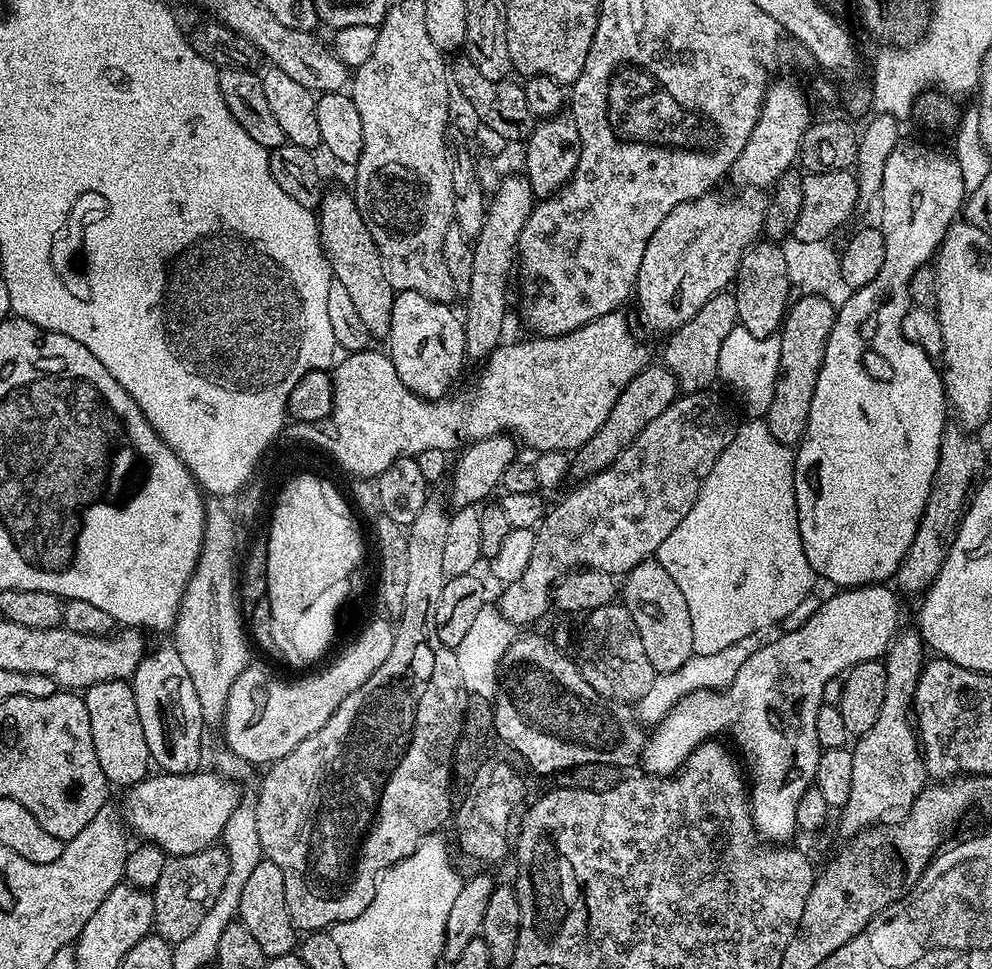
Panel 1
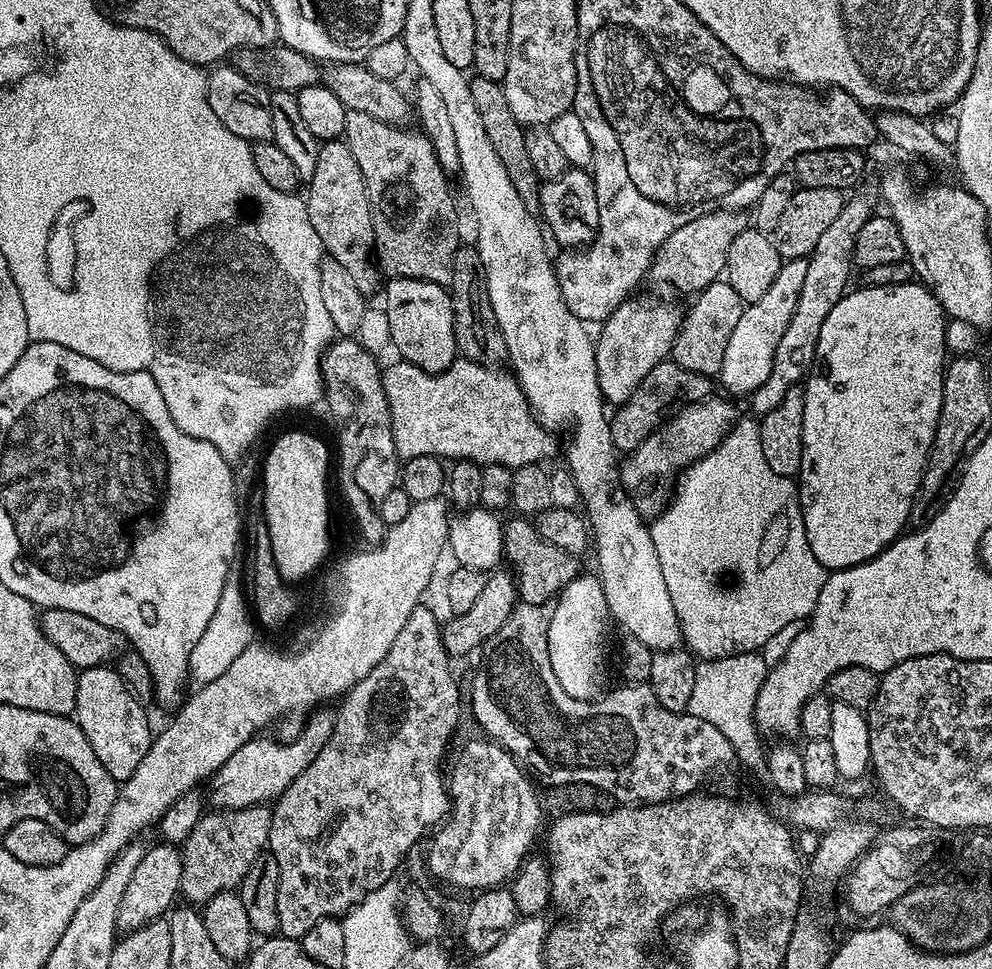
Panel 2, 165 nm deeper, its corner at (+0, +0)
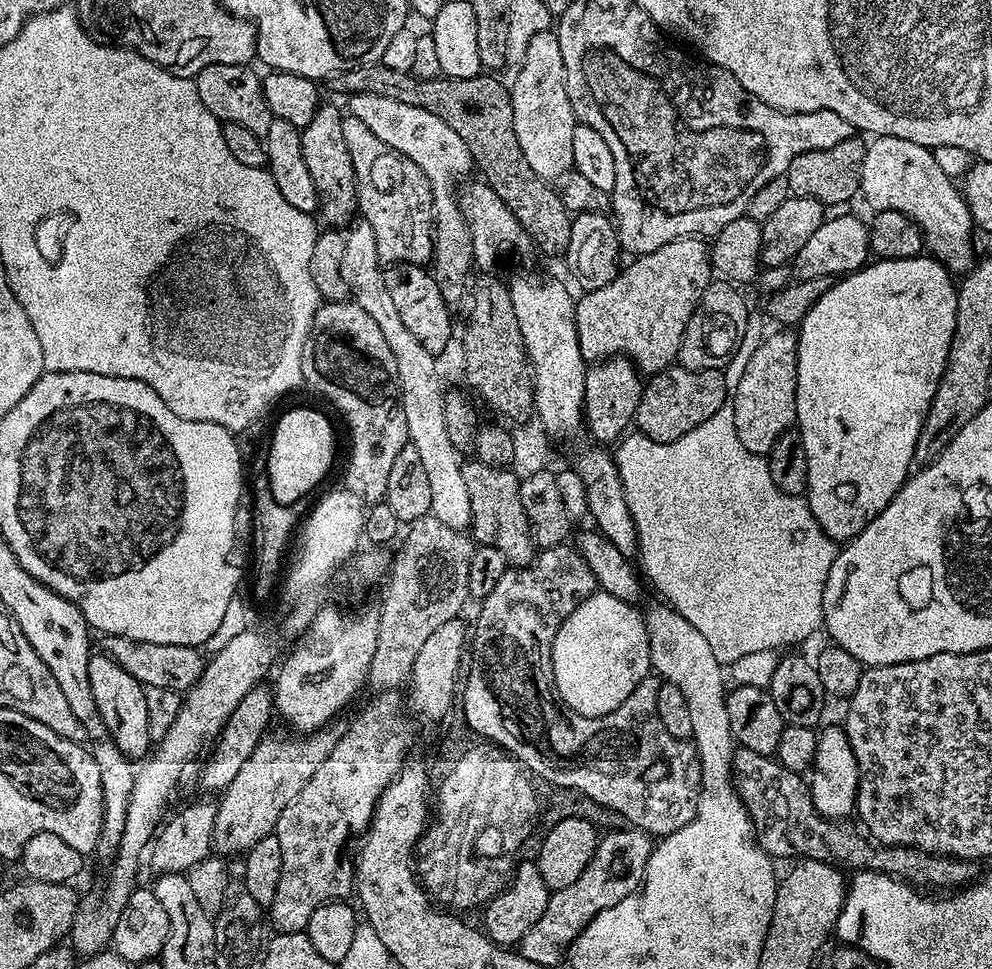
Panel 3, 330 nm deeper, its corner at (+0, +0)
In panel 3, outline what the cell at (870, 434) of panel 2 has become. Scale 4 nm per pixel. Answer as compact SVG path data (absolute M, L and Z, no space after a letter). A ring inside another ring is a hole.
M928 254L902 258L901 260L882 260L869 262L856 272L847 273L843 278L837 279L798 325L798 390L796 391L796 422L802 438L802 446L806 450L806 466L808 467L808 491L806 499L818 526L834 541L847 542L866 527L898 494L913 471L914 465L911 456L916 449L918 434L924 425L924 415L930 410L934 402L934 394L938 390L938 382L944 373L944 367L950 354L950 342L954 338L954 322L958 314L957 285L954 283L953 273L942 270L939 260Z

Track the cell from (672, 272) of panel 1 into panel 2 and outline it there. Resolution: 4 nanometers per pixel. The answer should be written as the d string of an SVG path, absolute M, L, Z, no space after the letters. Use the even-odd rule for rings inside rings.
M629 298L599 325L600 337L595 337L598 386L609 405L626 403L638 390L642 378L664 360L669 359L672 344L680 329L681 309L668 304L652 304L648 300Z

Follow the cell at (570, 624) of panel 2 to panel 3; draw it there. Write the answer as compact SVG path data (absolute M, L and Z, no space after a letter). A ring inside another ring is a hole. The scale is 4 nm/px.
M593 592L562 622L552 643L552 669L556 692L570 710L583 716L601 716L618 710L618 706L634 694L638 682L652 672L650 642L641 609L635 604L622 602L622 598L614 598L609 592Z

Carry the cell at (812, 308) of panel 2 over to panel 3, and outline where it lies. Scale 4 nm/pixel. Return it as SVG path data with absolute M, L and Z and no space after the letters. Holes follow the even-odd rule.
M776 330L772 332L752 353L740 372L740 377L734 380L734 387L730 392L730 403L734 410L734 430L738 430L738 439L742 446L754 454L767 457L772 451L774 442L783 432L789 431L796 422L796 391L798 390L798 342L797 333L792 330Z

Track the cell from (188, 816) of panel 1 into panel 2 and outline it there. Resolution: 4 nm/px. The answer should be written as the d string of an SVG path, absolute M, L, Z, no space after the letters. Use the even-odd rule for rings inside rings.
M321 706L311 713L303 721L304 729L300 732L297 740L288 740L285 744L279 744L276 740L264 740L257 738L246 742L242 750L234 750L230 758L217 770L215 776L211 777L212 804L216 810L225 808L249 808L255 804L275 802L278 797L314 762L314 758L326 746L330 734L336 725L336 712L328 706Z

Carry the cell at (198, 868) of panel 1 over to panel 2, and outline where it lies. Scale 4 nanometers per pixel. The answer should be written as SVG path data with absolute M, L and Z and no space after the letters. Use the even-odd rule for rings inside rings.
M255 804L249 808L225 808L212 810L201 816L198 826L186 838L180 848L182 858L182 880L180 896L189 905L203 906L214 898L214 894L222 894L239 889L246 878L250 866L262 855L268 846L270 834L271 807Z

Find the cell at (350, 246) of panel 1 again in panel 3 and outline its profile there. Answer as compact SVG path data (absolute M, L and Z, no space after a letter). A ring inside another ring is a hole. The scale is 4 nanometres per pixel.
M324 102L300 133L302 158L306 158L306 166L310 169L314 190L318 190L320 203L318 216L321 221L324 219L328 223L325 225L328 226L347 225L357 211L354 162L350 158L350 150L346 150L346 137L342 135L343 121L342 112L339 112L334 105Z

